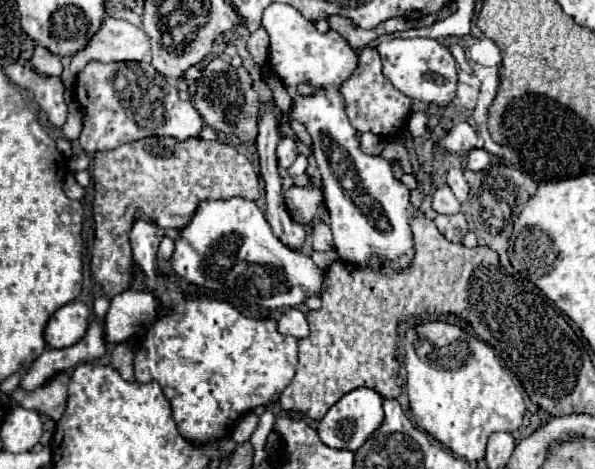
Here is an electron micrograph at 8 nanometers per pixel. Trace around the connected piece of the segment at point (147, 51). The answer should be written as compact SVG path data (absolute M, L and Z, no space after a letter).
M105 17L105 27L89 41L89 47L71 59L71 73L77 75L87 61L151 63L151 39L141 27L129 21Z

